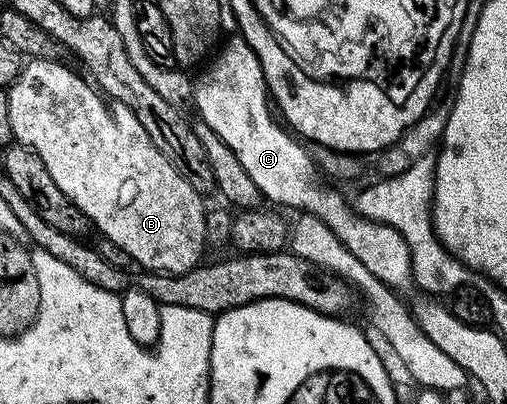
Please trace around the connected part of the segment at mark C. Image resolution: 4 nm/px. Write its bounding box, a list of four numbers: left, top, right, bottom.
[194,37,414,293]

